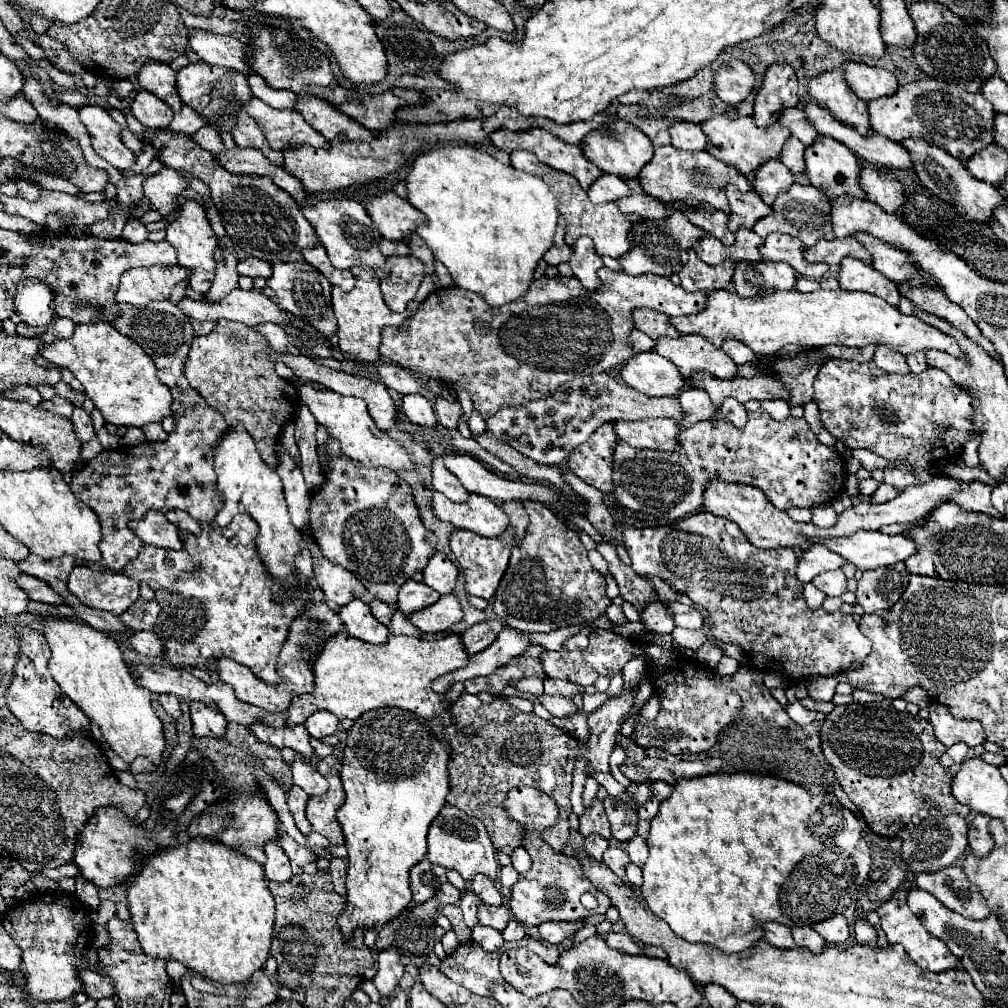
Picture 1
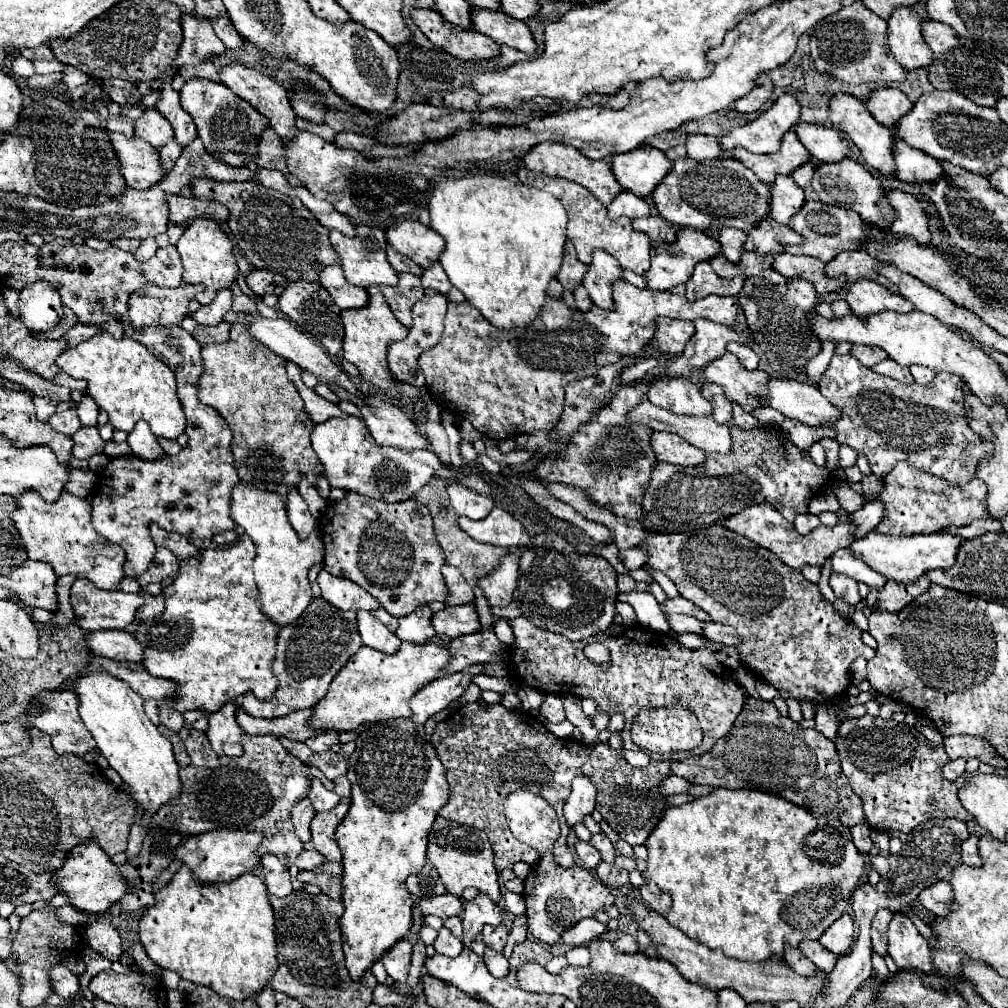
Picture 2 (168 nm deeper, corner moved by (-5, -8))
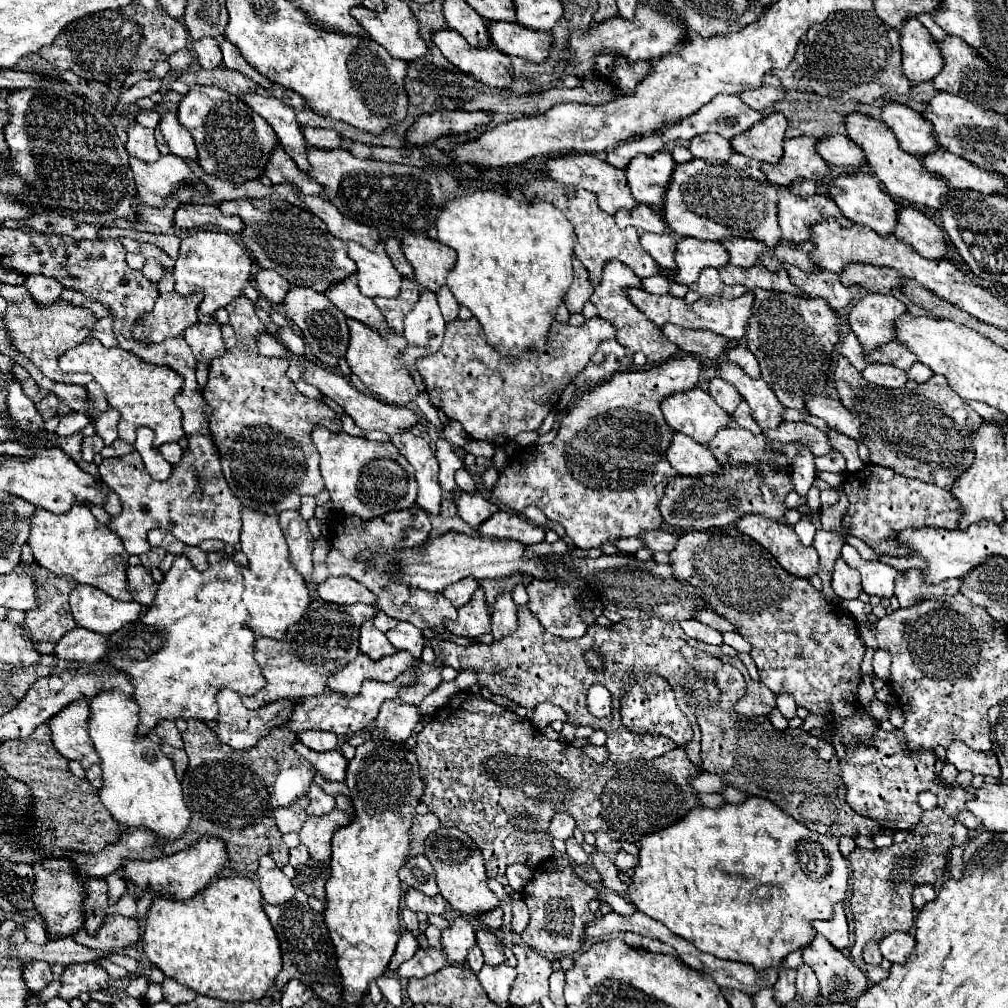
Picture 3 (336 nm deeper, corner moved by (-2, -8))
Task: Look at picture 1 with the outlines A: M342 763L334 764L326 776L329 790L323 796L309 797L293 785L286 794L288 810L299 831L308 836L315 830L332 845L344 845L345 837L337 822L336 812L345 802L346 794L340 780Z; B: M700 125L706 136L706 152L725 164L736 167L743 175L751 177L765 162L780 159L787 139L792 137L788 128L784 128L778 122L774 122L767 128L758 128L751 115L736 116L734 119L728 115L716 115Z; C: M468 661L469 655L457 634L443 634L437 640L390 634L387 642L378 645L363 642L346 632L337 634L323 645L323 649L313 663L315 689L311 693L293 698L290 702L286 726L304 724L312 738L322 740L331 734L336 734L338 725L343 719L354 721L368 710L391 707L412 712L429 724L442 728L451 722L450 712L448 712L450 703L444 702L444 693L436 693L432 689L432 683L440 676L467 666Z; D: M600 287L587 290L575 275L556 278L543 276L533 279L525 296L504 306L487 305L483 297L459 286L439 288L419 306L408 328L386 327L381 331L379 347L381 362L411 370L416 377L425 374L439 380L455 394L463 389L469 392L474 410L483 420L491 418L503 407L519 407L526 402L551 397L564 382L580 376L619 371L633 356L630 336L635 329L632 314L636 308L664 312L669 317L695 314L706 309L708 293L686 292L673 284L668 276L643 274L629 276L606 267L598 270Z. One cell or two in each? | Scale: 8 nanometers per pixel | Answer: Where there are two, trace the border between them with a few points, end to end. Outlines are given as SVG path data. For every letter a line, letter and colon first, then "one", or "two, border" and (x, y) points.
A: two, border (309, 797), (306, 802), (305, 816), (313, 830)
B: one
C: two, border (340, 720), (330, 711), (320, 710), (315, 711), (304, 723)
D: one

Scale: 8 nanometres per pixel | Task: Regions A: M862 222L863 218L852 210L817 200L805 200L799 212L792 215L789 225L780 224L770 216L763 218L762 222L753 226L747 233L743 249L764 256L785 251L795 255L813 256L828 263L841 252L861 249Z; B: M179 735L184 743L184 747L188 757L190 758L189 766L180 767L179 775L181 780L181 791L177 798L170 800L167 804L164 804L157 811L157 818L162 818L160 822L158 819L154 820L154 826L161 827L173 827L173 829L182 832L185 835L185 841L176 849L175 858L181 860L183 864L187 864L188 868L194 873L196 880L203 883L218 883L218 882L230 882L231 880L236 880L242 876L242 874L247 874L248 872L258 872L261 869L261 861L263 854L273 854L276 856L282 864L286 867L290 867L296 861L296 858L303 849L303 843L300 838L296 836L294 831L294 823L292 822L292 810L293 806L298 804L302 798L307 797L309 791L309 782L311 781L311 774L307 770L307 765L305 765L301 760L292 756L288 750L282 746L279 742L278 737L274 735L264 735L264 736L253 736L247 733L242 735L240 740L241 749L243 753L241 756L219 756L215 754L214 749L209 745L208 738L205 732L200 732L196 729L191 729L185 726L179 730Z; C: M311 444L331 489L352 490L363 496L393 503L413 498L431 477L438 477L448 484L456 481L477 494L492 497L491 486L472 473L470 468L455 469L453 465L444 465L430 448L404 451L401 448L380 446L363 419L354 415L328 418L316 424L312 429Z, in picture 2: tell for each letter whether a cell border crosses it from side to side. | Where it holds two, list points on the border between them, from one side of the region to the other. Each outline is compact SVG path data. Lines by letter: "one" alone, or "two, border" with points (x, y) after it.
A: two, border (788, 225), (802, 240), (796, 244), (789, 244), (785, 250)
B: two, border (185, 837), (194, 833), (223, 828), (259, 830), (264, 834), (256, 851), (260, 857)
C: one

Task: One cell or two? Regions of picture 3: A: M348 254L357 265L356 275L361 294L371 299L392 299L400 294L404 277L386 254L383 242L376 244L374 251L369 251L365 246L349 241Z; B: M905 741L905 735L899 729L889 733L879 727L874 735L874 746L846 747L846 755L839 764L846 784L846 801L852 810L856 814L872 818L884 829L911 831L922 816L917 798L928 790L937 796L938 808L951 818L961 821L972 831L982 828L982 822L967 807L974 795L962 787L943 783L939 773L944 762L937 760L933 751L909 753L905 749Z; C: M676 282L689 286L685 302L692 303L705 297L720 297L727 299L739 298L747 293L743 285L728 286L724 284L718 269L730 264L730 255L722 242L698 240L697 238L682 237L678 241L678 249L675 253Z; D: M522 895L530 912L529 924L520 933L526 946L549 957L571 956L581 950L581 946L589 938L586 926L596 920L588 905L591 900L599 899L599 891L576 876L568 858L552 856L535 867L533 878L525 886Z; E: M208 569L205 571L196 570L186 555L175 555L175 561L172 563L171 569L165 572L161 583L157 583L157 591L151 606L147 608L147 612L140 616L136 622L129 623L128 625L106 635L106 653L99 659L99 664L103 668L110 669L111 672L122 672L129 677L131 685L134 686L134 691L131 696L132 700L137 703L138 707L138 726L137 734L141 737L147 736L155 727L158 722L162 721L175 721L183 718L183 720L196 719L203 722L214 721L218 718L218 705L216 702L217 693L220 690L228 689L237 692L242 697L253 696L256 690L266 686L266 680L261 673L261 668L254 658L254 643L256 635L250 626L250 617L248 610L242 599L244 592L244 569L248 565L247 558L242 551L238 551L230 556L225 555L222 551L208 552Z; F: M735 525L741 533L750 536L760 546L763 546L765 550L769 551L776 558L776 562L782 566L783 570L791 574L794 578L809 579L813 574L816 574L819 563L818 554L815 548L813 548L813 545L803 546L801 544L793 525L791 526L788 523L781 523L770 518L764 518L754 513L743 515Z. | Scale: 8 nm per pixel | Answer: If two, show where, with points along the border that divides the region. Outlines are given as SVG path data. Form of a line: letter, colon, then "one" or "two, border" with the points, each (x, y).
A: one
B: one
C: two, border (717, 269), (715, 267), (706, 267), (696, 280), (688, 285)
D: one
E: one
F: one

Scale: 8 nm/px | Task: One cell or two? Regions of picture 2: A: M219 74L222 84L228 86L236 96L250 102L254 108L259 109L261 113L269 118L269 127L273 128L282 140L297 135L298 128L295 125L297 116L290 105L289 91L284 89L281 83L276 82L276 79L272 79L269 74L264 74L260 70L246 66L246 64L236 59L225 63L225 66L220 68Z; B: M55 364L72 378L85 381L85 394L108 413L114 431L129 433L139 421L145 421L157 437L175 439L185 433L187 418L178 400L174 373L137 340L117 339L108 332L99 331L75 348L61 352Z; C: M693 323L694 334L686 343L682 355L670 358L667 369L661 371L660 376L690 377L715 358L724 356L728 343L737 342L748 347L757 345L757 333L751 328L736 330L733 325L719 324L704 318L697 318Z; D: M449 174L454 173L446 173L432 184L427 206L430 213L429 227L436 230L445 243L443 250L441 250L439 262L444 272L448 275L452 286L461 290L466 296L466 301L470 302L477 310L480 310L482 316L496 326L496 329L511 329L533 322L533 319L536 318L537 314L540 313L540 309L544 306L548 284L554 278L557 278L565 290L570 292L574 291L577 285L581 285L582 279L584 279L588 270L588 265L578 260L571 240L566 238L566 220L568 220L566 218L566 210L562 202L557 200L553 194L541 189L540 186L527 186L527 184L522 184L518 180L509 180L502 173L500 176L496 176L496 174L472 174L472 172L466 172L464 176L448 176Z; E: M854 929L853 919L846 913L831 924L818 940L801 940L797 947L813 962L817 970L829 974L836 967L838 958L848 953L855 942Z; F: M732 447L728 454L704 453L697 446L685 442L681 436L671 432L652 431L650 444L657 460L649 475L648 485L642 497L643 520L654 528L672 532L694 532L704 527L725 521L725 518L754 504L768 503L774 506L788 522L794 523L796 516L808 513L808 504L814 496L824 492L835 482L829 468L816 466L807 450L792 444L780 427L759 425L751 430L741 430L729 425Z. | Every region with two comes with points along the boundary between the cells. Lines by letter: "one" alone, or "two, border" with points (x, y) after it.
A: one
B: one
C: one
D: two, border (567, 240), (564, 243), (562, 258), (555, 277)
E: two, border (817, 941), (828, 949), (838, 957)
F: two, border (706, 453), (704, 460), (696, 465), (685, 466), (666, 461), (657, 462)

